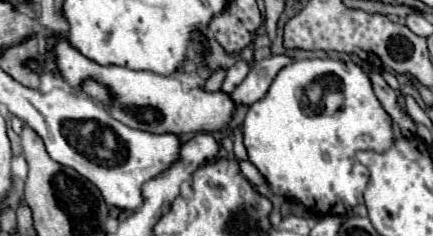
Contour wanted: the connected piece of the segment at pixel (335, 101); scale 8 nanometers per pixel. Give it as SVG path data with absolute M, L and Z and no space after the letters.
M307 58L281 68L267 94L249 106L243 120L243 142L249 160L267 178L277 196L297 198L319 216L337 216L363 204L369 170L355 160L355 152L373 150L381 154L389 150L393 146L393 128L391 116L383 110L373 92L369 74L361 66L351 60Z

